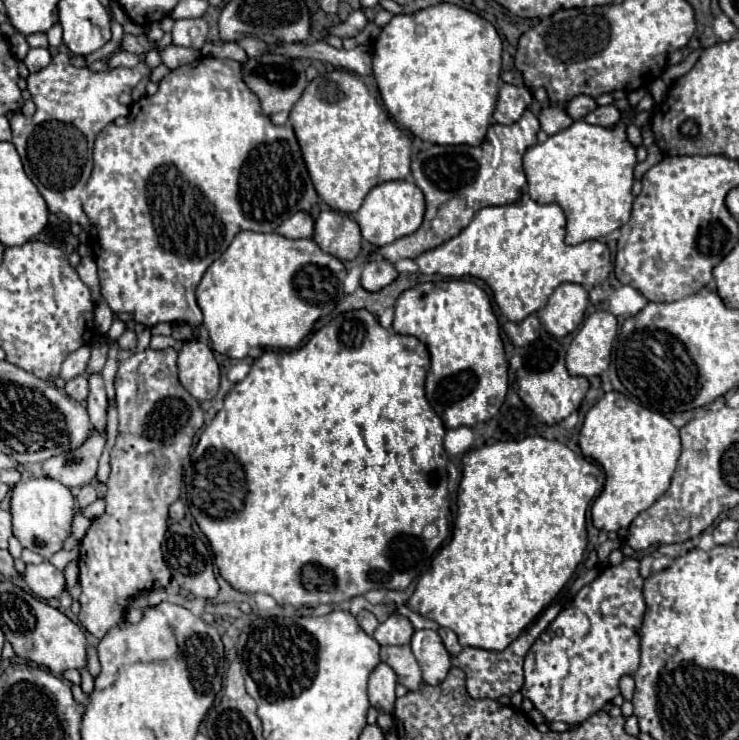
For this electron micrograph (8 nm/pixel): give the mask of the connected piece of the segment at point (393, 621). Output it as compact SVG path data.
M392 615L378 625L374 639L380 645L408 645L414 627L406 615Z

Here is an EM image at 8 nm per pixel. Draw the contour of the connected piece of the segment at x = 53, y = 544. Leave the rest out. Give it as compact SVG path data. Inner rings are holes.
M24 479L20 481L10 497L10 513L12 513L12 531L20 539L22 547L50 559L56 551L62 549L64 539L70 533L74 497L68 487L50 479Z

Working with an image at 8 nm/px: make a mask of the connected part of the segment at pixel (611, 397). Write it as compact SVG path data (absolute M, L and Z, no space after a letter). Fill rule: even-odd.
M616 391L606 393L586 413L578 445L584 455L600 463L606 471L604 489L592 505L592 523L604 533L628 527L640 511L662 497L670 487L680 457L678 429L664 415Z

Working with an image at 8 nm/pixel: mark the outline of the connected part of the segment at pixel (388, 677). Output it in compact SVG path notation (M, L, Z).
M380 663L368 679L370 705L376 711L384 711L384 713L392 715L394 713L394 701L396 701L394 689L396 689L396 673L386 663Z

